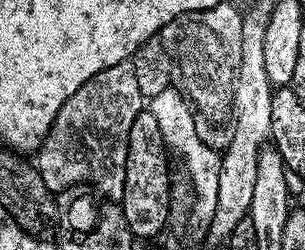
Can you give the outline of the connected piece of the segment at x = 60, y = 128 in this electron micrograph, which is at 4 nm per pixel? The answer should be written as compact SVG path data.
M130 60L117 62L117 66L109 66L109 70L101 70L89 78L57 110L57 118L53 126L43 137L43 145L40 146L33 163L39 169L45 186L49 186L52 194L60 194L66 188L74 184L92 184L99 192L104 192L106 199L111 202L119 202L123 199L125 190L125 162L127 161L127 147L129 146L129 126L133 126L133 118L137 118L139 112L144 111L145 97L141 90L137 90L137 77L133 74L133 66Z

